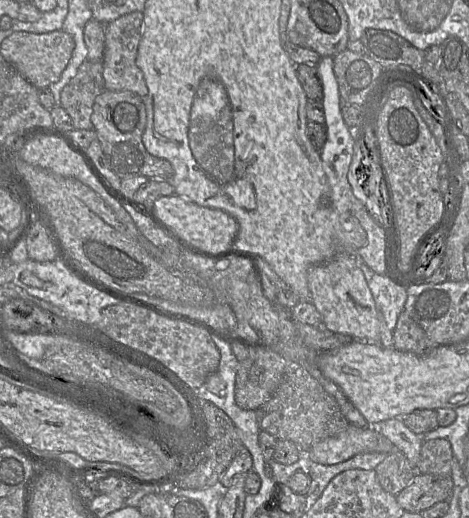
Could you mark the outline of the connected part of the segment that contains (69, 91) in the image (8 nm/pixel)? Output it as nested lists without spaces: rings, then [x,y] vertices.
[[[84,61],[61,92],[61,106],[71,117],[75,130],[93,129],[93,105],[104,90],[103,62]]]

